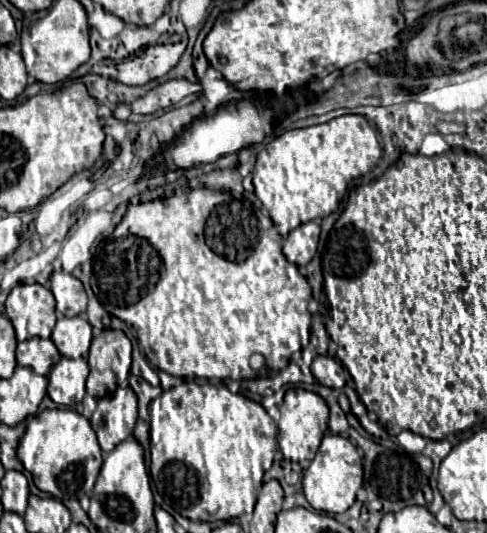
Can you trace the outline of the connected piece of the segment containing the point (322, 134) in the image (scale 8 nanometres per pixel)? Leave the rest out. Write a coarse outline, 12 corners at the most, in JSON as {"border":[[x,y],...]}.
{"border":[[364,116],[288,130],[254,192],[286,236],[336,212],[378,164]]}

